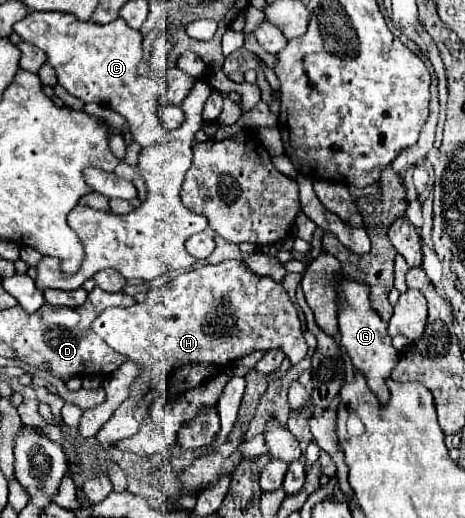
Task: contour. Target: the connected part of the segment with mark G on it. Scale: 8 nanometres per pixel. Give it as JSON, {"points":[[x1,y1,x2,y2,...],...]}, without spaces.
{"points":[[346,277,338,283,338,297,340,297,340,345,346,349,346,353,352,359,352,365,366,377,368,387,378,397,380,405,386,405,390,401,390,389,386,385,386,379,390,377,394,365,398,363,398,351,392,347,392,337,386,333,388,323,384,323,374,309,370,309,368,289,366,285,358,285,358,281,346,281]]}

